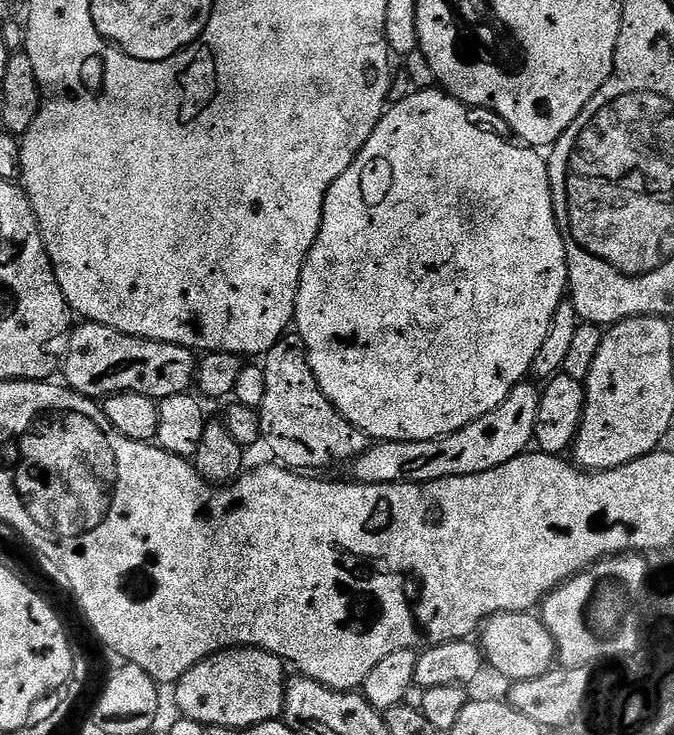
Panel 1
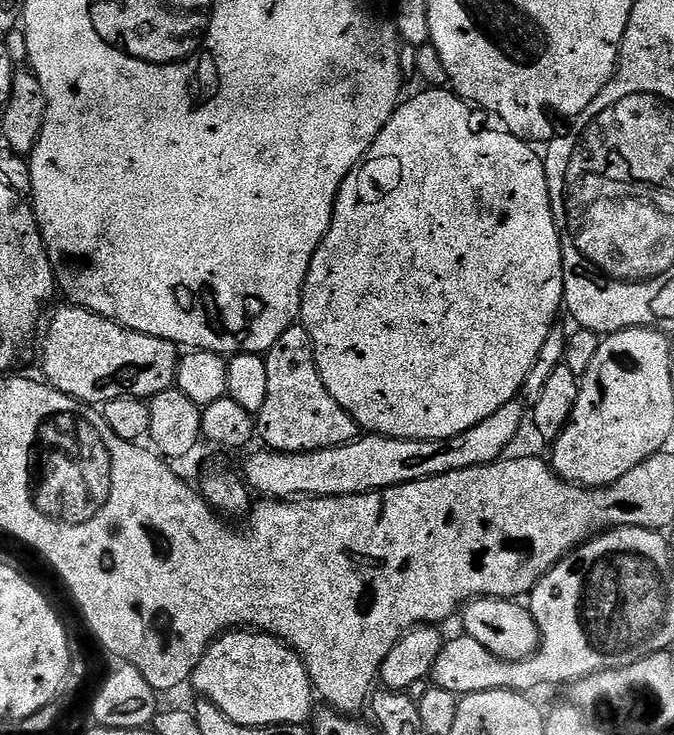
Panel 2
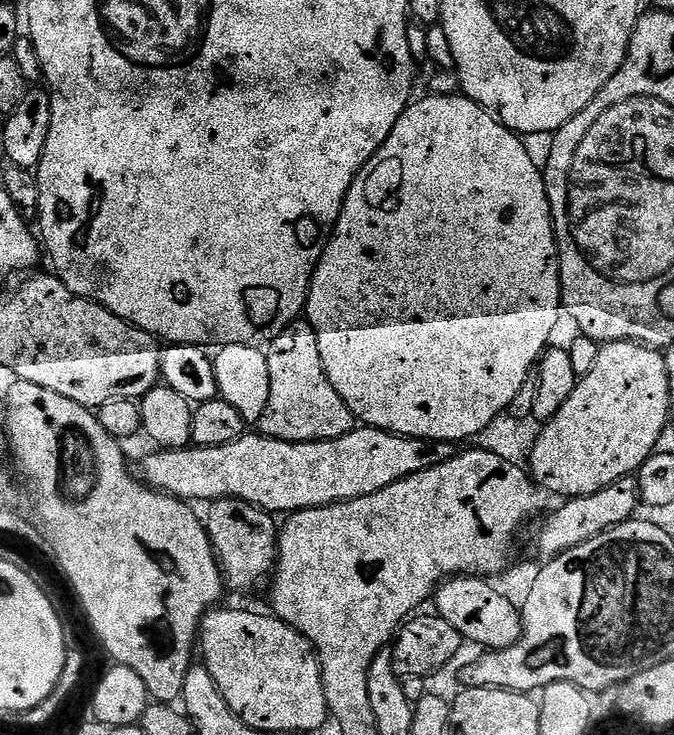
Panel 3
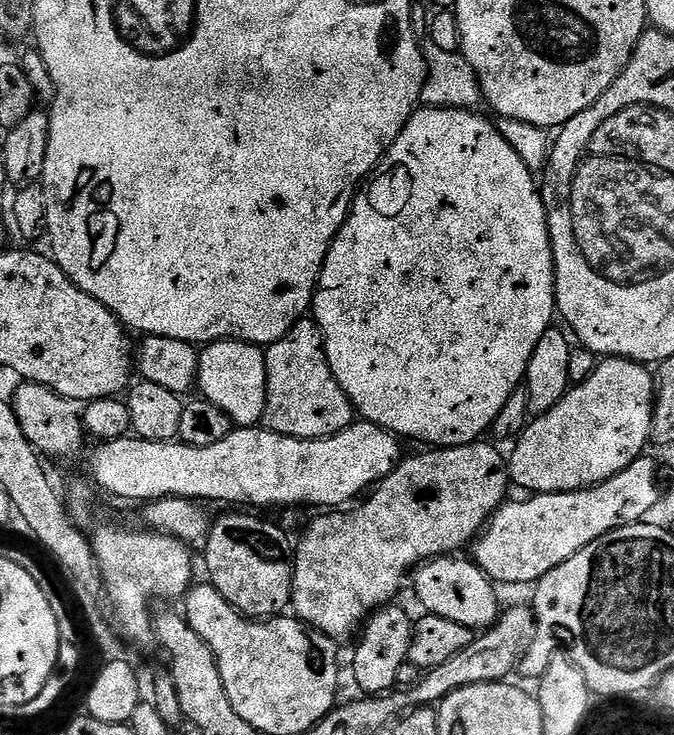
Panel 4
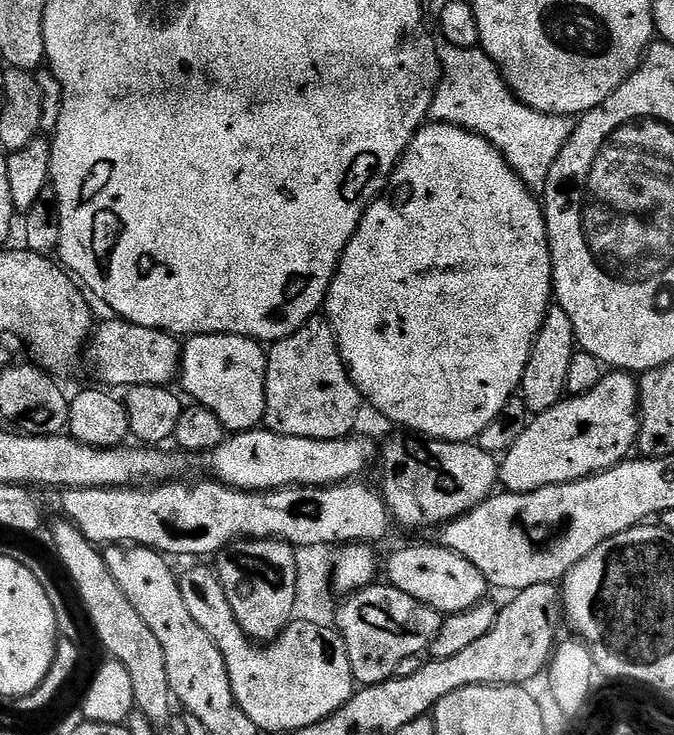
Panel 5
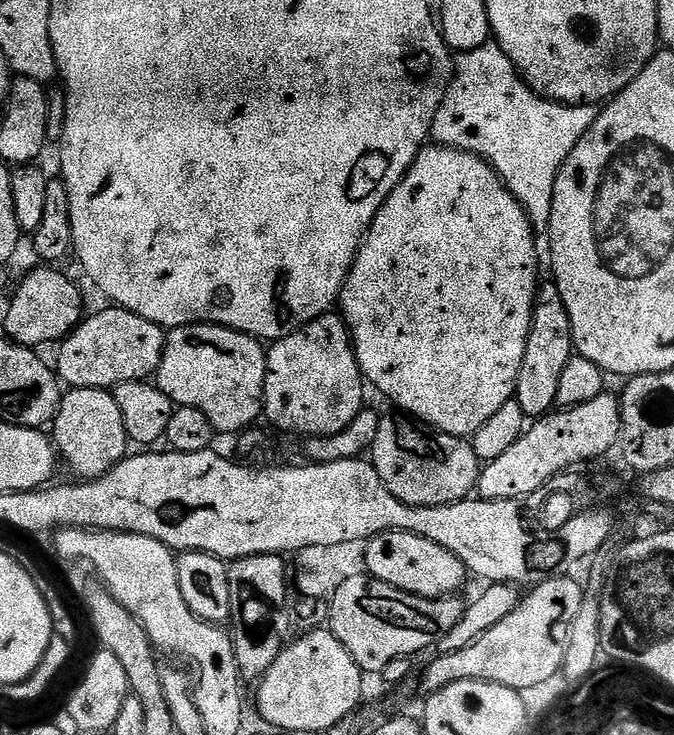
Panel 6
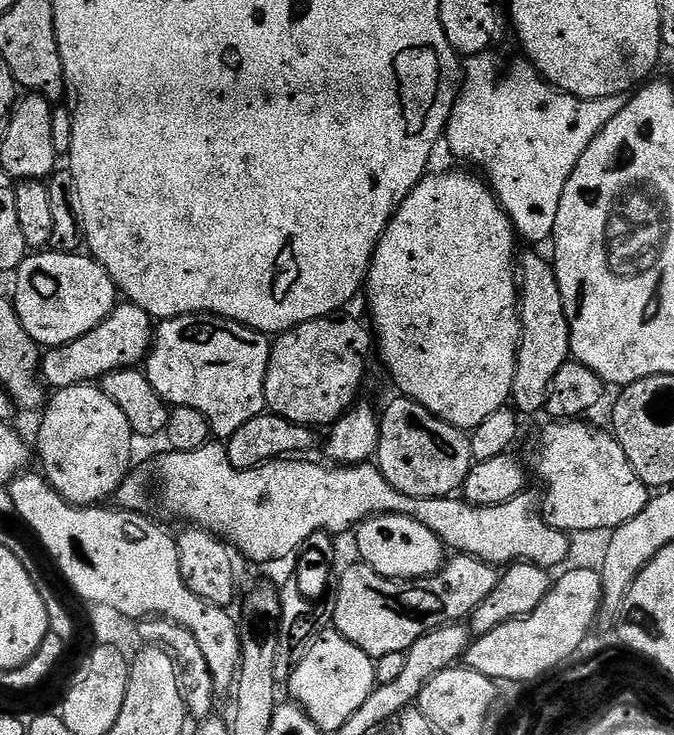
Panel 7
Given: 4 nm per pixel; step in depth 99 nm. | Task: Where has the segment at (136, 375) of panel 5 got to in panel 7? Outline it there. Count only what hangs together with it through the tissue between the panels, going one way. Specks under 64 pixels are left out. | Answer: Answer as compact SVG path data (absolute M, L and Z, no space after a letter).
M127 302L117 303L111 314L100 325L94 327L89 333L84 334L76 341L57 348L49 348L43 353L40 362L40 379L49 389L69 388L75 384L100 382L106 374L117 372L123 368L135 368L147 361L149 352L152 351L152 337L154 335L154 321L136 304Z

